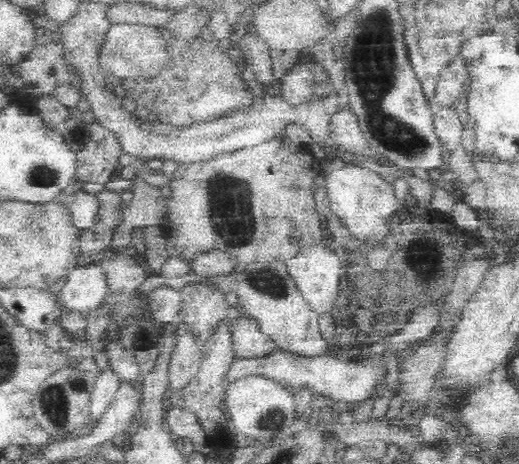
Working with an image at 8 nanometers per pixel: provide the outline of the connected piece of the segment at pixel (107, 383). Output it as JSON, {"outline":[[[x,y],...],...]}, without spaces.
{"outline":[[[111,368],[98,372],[93,392],[91,393],[91,404],[89,406],[89,418],[94,425],[113,402],[114,396],[120,387],[122,380],[120,376]]]}

